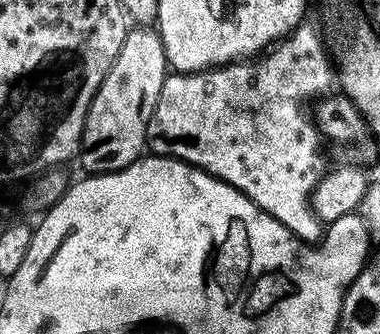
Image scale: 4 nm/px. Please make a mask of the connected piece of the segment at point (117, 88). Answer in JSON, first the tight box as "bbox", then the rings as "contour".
{"bbox":[79,27,167,174],"contour":[[[133,27],[126,32],[123,47],[103,79],[87,119],[83,123],[79,162],[86,174],[114,173],[146,152],[147,123],[159,103],[159,91],[167,76],[167,62],[161,37],[153,27]]]}

